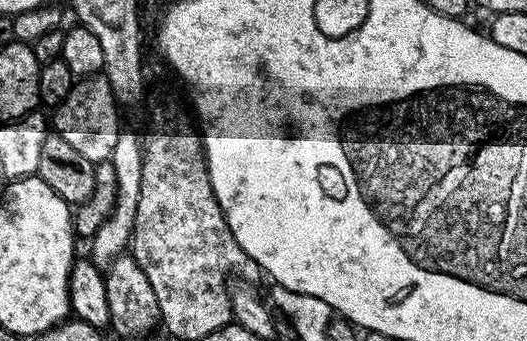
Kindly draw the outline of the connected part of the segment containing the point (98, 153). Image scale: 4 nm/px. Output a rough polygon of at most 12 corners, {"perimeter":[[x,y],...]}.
{"perimeter":[[105,75],[75,80],[52,129],[84,159],[109,161],[120,132]]}

